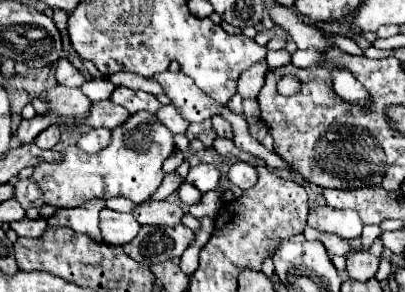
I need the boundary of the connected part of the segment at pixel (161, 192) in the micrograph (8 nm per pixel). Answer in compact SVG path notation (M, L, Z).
M176 173L166 174L163 181L157 191L152 195L150 200L152 201L162 201L165 200L172 193L177 191L179 187L185 182L184 178L181 178Z

